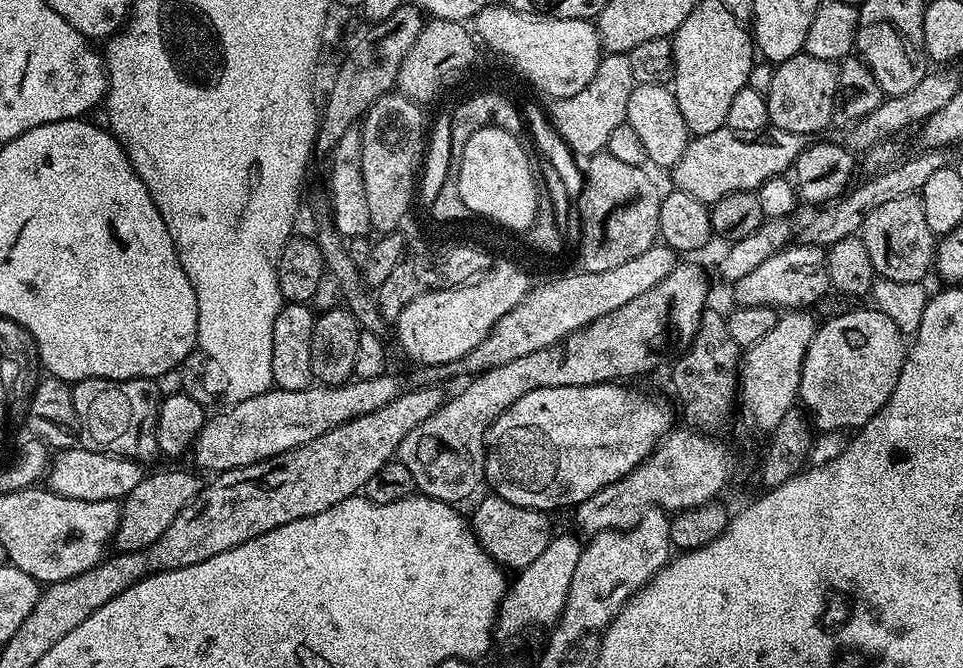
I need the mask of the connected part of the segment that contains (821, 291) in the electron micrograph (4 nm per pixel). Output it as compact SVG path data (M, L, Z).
M802 243L784 248L781 252L775 252L770 258L766 258L766 262L762 262L762 266L750 270L750 274L746 274L746 278L735 281L734 288L736 288L735 303L745 308L772 306L777 310L800 310L805 306L812 306L808 304L818 303L827 292L830 292L825 249L814 244Z

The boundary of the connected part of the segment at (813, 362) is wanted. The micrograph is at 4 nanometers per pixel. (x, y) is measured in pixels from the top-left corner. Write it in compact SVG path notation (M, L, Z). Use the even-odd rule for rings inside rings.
M875 307L856 308L853 312L844 312L833 320L819 325L806 350L806 358L800 367L799 403L806 413L813 429L825 432L847 433L848 428L859 430L864 427L882 406L894 394L894 386L898 382L898 374L904 365L906 340L898 326L886 314Z

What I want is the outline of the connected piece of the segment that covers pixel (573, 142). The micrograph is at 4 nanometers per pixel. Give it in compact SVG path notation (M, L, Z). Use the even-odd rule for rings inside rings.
M609 52L601 55L594 78L590 78L590 83L584 89L578 90L578 94L570 98L553 103L550 109L551 124L577 158L587 158L607 149L611 132L618 130L618 126L622 126L628 119L626 102L630 102L633 87L628 55Z

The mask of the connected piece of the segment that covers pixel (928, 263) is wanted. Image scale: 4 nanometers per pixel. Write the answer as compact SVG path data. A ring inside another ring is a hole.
M919 195L894 198L878 206L878 210L866 218L862 239L866 254L870 254L870 262L881 280L919 284L927 281L928 271L933 271L938 240L926 222Z

